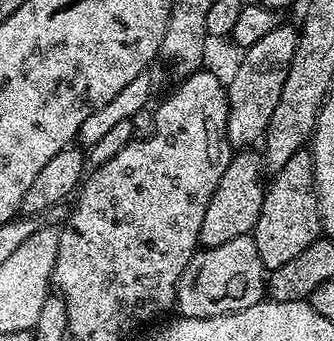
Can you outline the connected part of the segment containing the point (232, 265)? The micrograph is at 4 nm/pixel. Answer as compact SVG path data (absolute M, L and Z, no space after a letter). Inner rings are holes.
M247 234L238 236L238 240L229 240L226 244L206 246L197 249L192 259L186 264L182 276L176 282L176 301L174 303L181 318L209 318L210 316L226 316L238 312L242 308L250 308L258 304L266 294L266 271L262 264L262 256L258 256L258 244Z

